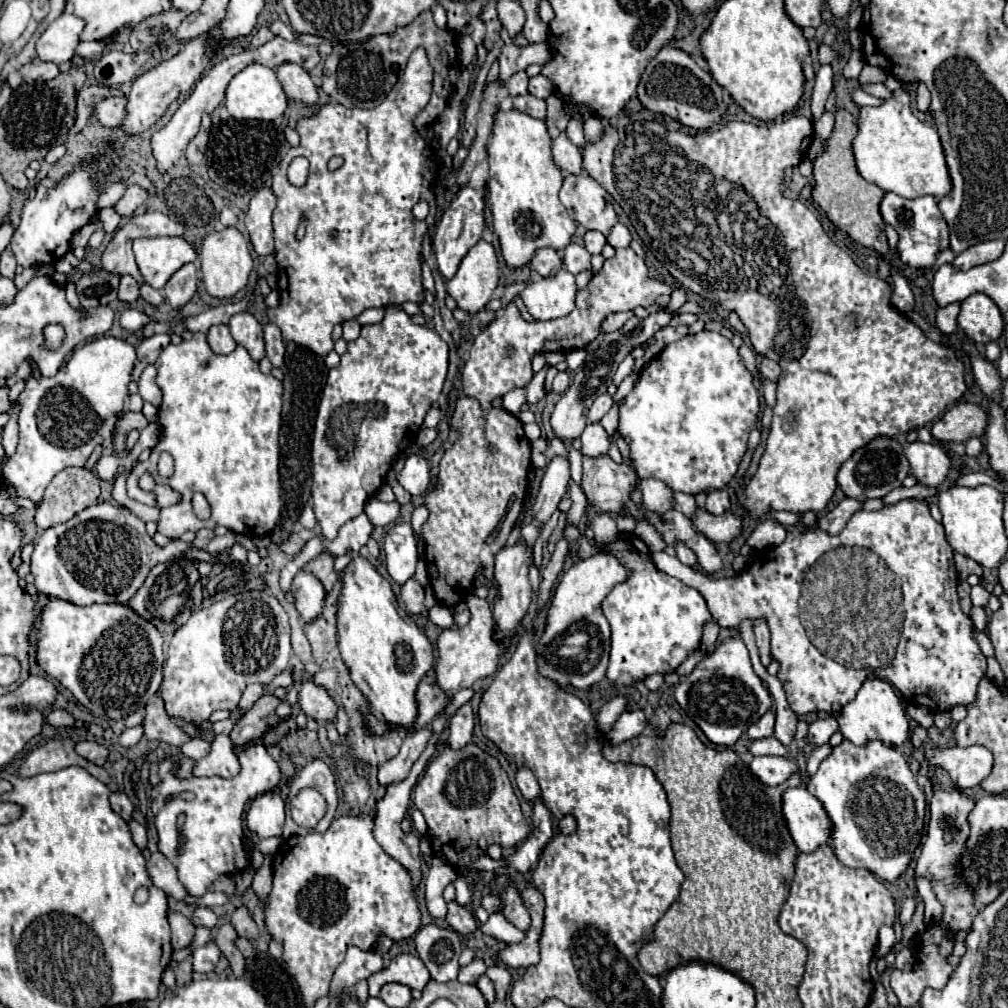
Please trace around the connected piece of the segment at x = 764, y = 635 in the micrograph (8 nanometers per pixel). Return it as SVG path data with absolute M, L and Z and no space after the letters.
M764 619L754 621L754 635L756 635L756 645L760 649L760 661L764 667L770 663L770 629Z

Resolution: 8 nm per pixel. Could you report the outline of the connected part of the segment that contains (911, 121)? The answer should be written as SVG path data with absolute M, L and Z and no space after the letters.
M896 89L892 97L884 99L878 107L860 107L856 125L858 133L852 141L852 149L856 169L866 181L906 199L922 197L926 193L936 197L950 193L948 167L938 131L914 117L908 91Z

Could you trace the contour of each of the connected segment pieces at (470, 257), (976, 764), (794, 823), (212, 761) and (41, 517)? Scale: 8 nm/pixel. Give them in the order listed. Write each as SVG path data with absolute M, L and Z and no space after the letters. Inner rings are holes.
M480 239L462 259L458 273L448 281L448 293L456 299L458 307L468 313L478 313L486 307L486 303L492 299L494 289L498 285L498 257L490 243Z
M930 747L924 759L932 767L948 771L956 789L972 789L980 785L992 771L992 753L986 747Z
M804 785L788 787L782 793L782 813L786 827L800 851L814 851L830 839L830 819L822 803Z
M216 735L208 755L198 759L192 767L194 777L234 777L238 771L240 763L232 751L232 741L228 735Z
M86 467L60 471L46 487L44 499L36 509L36 525L48 529L72 519L78 511L96 503L100 495L98 477Z

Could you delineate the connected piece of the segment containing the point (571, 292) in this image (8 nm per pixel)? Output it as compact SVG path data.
M558 269L550 277L530 281L522 291L522 299L536 321L550 321L564 317L574 309L576 291L574 275Z

